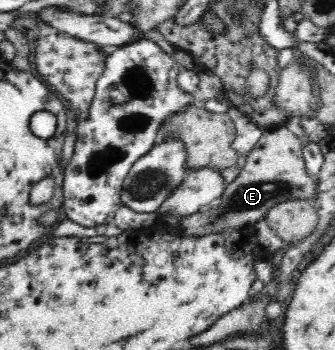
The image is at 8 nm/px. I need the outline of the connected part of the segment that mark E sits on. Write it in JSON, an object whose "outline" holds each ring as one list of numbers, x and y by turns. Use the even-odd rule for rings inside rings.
{"outline":[[284,125,263,129,263,132,260,140,247,153,247,161,239,175,227,185,222,198,208,206,206,211,198,211,181,218,180,223,184,227,184,232,206,235,224,228,240,230,248,224,263,223,268,211,276,205,288,201,313,202,319,199,319,180,316,176,308,174,298,138]]}

